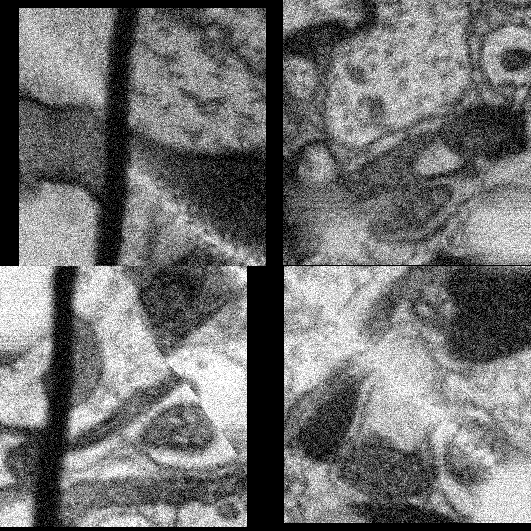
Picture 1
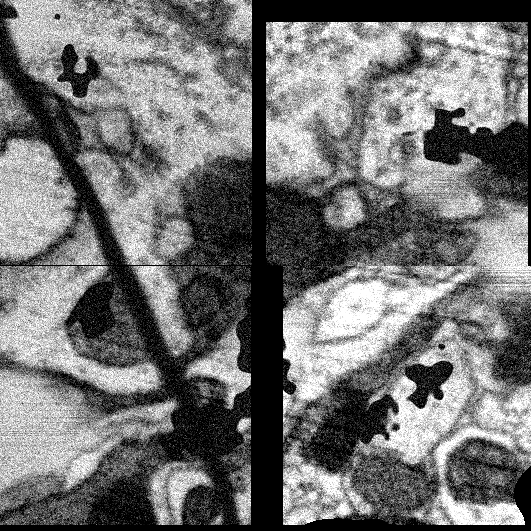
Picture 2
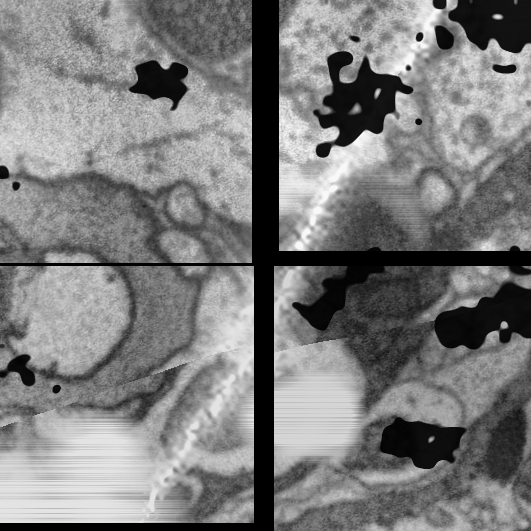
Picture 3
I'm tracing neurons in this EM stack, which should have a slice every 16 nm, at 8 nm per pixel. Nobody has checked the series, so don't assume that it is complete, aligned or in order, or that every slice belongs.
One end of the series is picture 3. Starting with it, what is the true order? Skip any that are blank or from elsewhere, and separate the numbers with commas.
3, 1, 2

